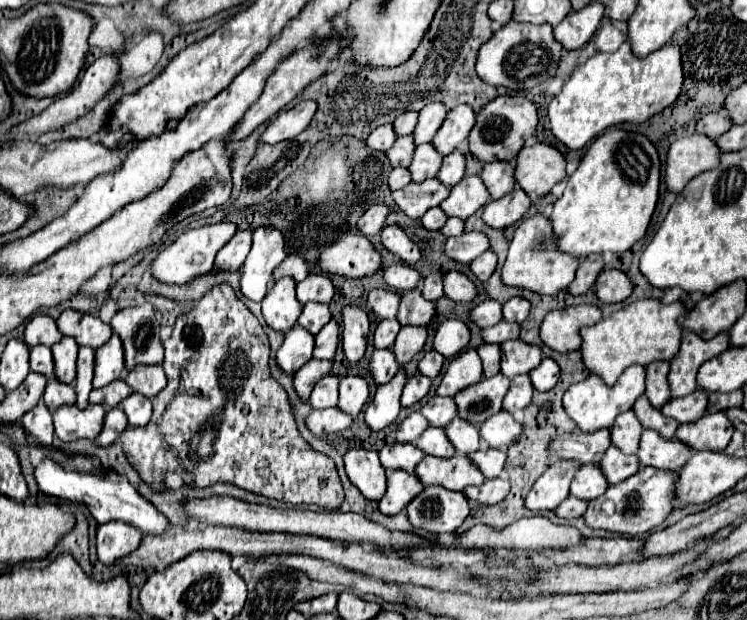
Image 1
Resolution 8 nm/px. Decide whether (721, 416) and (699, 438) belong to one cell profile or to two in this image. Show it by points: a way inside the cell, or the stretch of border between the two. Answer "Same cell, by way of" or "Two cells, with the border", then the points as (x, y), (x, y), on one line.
Same cell, by way of (708, 426)

